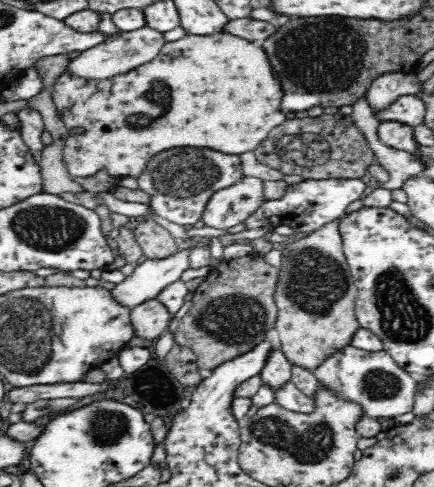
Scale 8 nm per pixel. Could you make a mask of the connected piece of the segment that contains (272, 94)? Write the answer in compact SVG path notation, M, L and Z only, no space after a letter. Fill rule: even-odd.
M217 32L211 35L195 35L186 33L181 39L173 41L173 43L165 43L158 57L155 60L145 63L133 69L127 71L125 75L117 75L117 77L111 77L111 79L105 79L103 81L97 81L96 79L80 79L80 77L71 77L66 73L63 73L57 83L55 83L55 91L51 94L53 103L56 105L57 110L63 118L63 123L67 128L73 131L65 141L65 147L63 148L63 161L68 169L68 173L73 177L93 177L97 175L99 171L105 171L111 177L137 177L147 160L153 157L160 151L165 149L171 149L173 147L181 147L181 145L191 145L191 147L211 147L211 149L219 149L223 153L247 153L247 151L253 151L257 149L257 145L261 141L265 141L269 137L269 131L275 129L277 125L281 125L285 121L285 113L279 109L281 107L281 99L283 99L283 93L281 93L281 85L279 81L275 79L273 75L273 69L271 69L271 63L269 63L269 57L267 53L263 51L263 47L257 47L254 41L245 41L241 37L235 37L235 34L228 34L227 32ZM181 50L183 54L178 59L171 59L171 56L175 51Z

